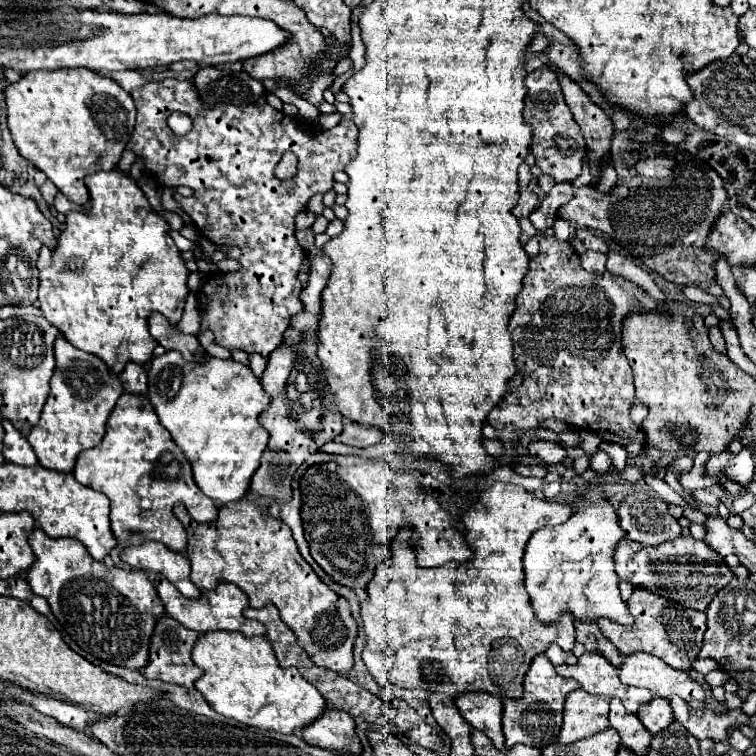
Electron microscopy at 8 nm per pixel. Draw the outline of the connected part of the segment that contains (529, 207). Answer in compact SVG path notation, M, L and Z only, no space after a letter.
M530 192L530 194L526 194L524 198L520 198L520 202L512 208L512 214L514 214L516 218L524 218L524 216L528 216L536 206L538 206L538 196L536 196L534 192Z

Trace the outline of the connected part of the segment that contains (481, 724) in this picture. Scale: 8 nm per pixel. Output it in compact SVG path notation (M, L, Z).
M462 694L454 702L474 730L484 732L498 750L506 750L502 734L502 702L498 698L492 694Z

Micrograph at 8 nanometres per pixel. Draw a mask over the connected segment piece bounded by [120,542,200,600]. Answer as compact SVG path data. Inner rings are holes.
M144 542L140 546L128 546L120 558L132 568L162 574L186 598L200 598L200 590L190 580L190 562L184 554L176 554L160 542Z

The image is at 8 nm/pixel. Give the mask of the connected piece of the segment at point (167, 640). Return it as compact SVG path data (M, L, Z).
M164 614L154 628L154 636L150 644L150 662L140 672L152 680L162 680L162 682L172 682L184 688L192 688L194 682L204 674L204 670L200 670L190 658L190 650L196 644L198 636L200 634L196 634L194 630L184 630L184 626L180 626L178 622L172 622L172 618Z

